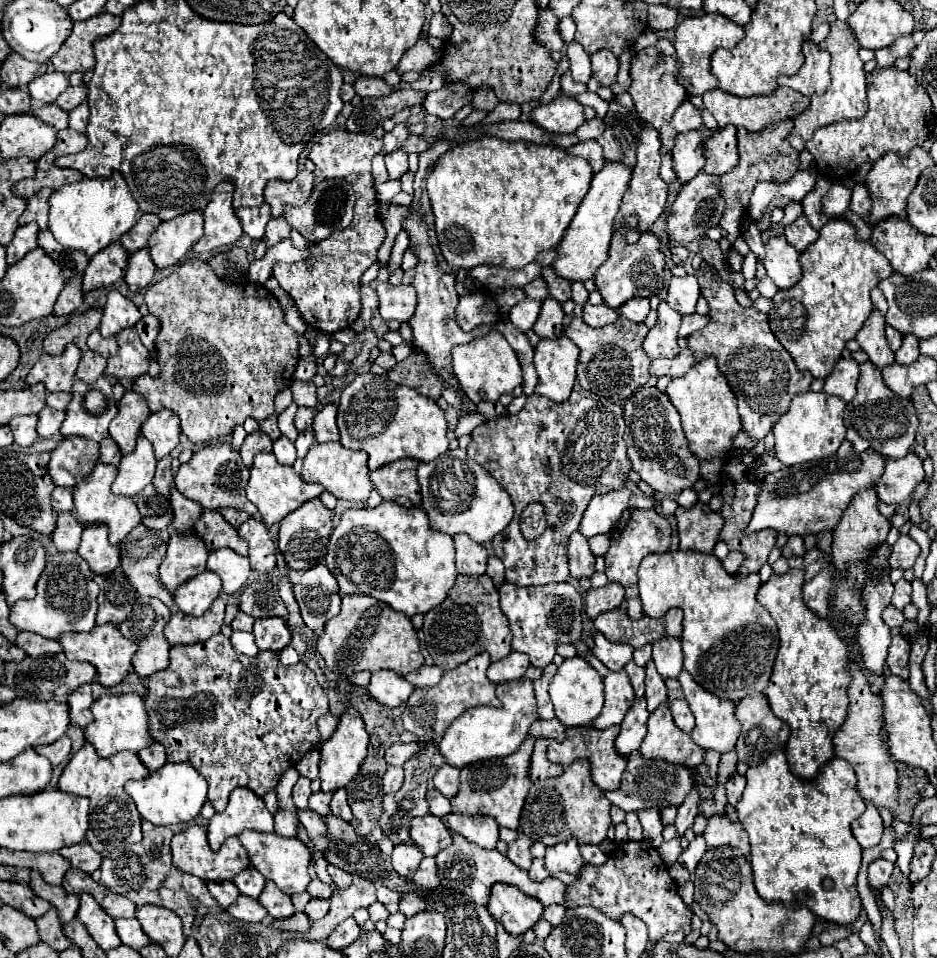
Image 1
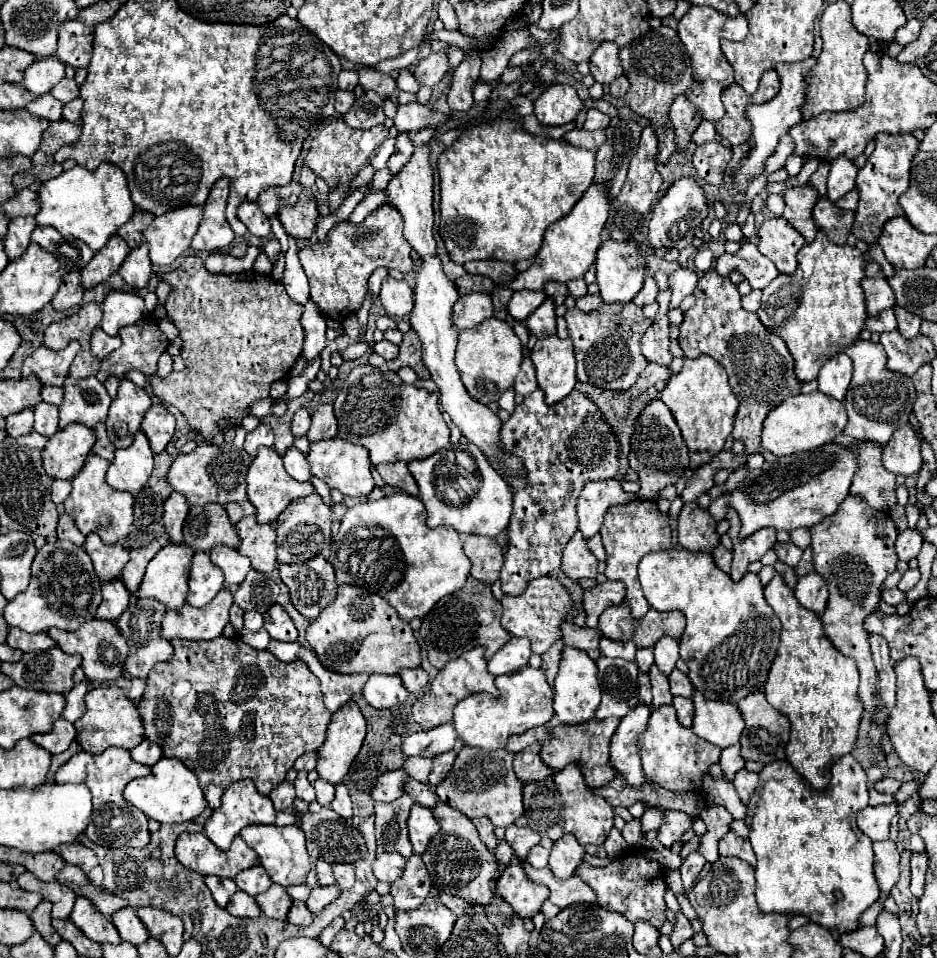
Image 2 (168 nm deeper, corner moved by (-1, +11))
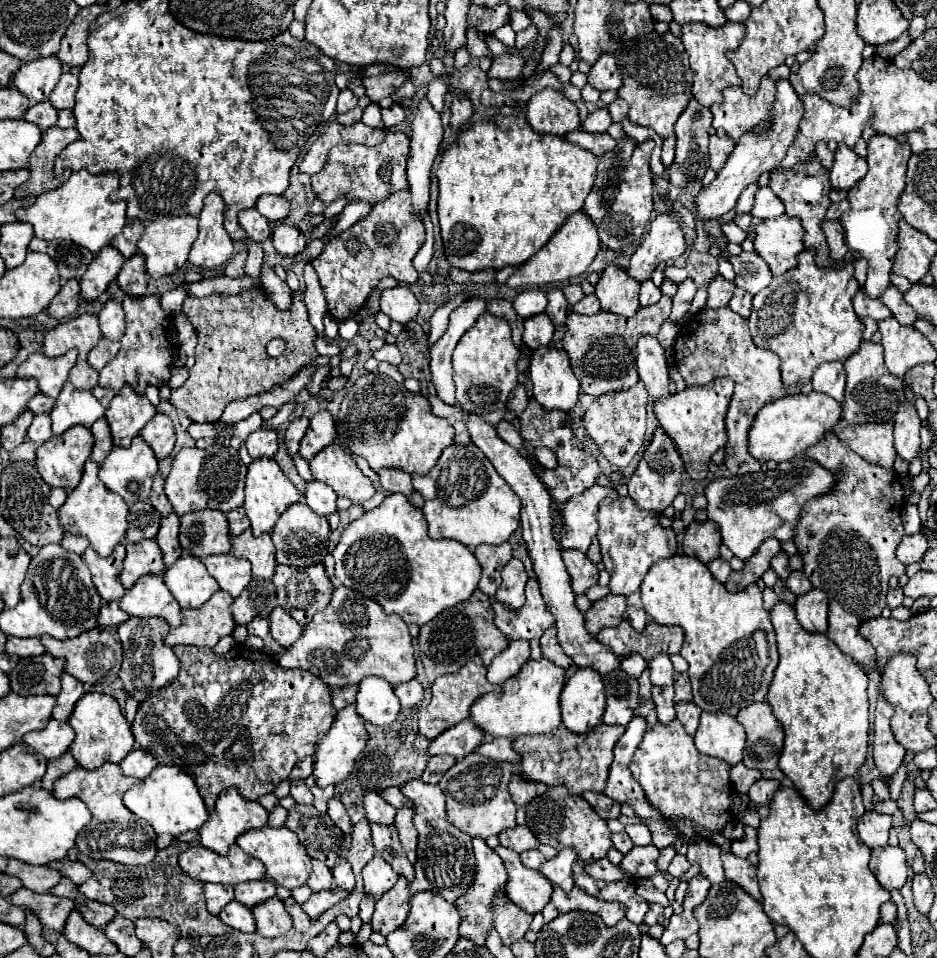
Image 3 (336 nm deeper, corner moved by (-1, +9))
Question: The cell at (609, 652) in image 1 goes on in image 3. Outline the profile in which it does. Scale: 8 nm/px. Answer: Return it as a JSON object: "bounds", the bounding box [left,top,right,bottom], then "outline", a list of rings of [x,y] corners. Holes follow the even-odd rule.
{"bounds":[620,653,648,677],"outline":[[[634,653],[634,655],[626,657],[626,659],[622,659],[622,661],[620,661],[620,667],[622,667],[628,675],[632,675],[632,677],[640,677],[640,673],[648,667],[648,663],[646,663],[638,653]]]}

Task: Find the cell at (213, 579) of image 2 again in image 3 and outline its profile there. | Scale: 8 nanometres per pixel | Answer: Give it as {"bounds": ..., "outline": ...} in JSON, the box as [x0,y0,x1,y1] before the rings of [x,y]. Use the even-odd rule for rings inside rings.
{"bounds":[162,555,220,609],"outline":[[[182,555],[174,565],[166,567],[162,577],[182,609],[204,605],[220,589],[204,563],[192,555]]]}

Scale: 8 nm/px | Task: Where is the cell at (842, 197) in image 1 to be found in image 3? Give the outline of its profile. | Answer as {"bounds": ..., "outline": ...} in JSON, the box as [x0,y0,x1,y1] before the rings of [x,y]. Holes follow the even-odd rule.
{"bounds":[830,145,868,189],"outline":[[[838,145],[834,153],[834,165],[830,171],[830,181],[834,189],[854,187],[868,171],[866,159],[858,157],[848,145]]]}

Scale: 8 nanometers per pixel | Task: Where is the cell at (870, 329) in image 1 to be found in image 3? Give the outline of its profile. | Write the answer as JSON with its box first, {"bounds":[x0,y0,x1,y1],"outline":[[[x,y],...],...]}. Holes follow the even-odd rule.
{"bounds":[840,135,912,297],"outline":[[[876,135],[868,141],[868,173],[864,179],[860,179],[850,191],[848,201],[850,209],[840,217],[840,223],[846,231],[846,245],[860,253],[868,261],[868,279],[864,283],[864,293],[870,297],[882,297],[882,293],[888,287],[890,281],[890,267],[892,257],[898,249],[898,199],[904,191],[904,179],[906,179],[906,165],[912,151],[908,143],[900,143],[888,135]]]}

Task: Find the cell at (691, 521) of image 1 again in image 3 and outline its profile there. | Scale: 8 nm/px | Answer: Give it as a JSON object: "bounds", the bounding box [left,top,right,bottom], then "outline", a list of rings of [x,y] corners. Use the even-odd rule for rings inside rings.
{"bounds":[684,521,720,563],"outline":[[[712,521],[706,523],[692,523],[686,529],[684,537],[684,555],[698,557],[702,563],[708,563],[720,555],[720,527]]]}

